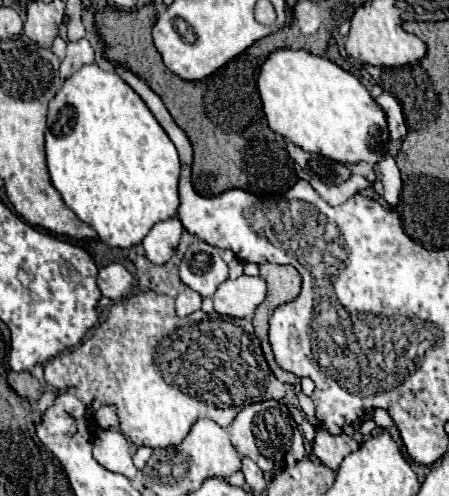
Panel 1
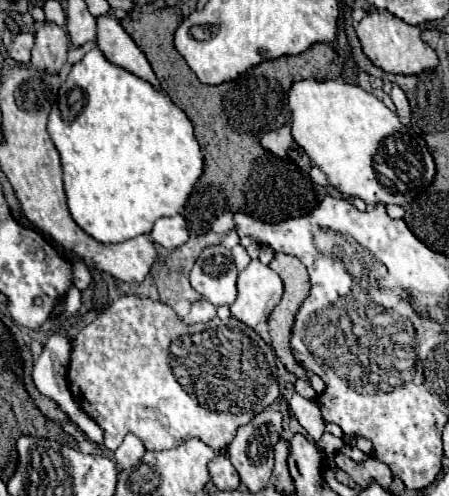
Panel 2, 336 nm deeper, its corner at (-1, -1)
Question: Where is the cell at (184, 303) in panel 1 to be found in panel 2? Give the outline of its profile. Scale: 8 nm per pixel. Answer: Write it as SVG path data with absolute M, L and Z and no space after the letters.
M199 299L191 305L191 311L189 315L185 317L185 323L193 325L193 323L205 323L209 319L215 317L215 307L207 301L207 299Z

